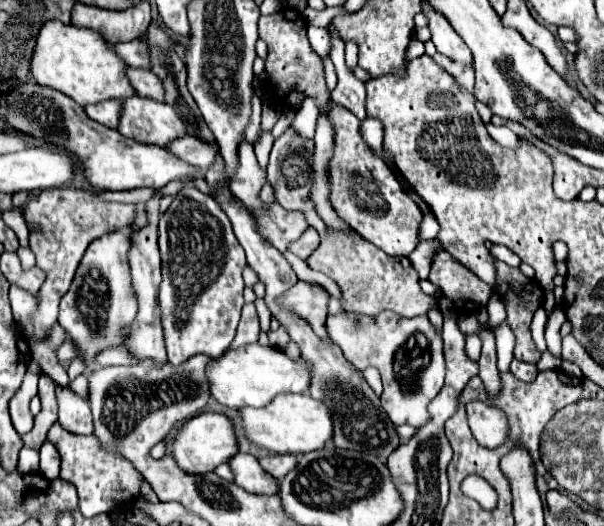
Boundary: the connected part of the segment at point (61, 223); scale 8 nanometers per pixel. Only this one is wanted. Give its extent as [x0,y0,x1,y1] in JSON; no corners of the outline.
[24,186,138,342]

